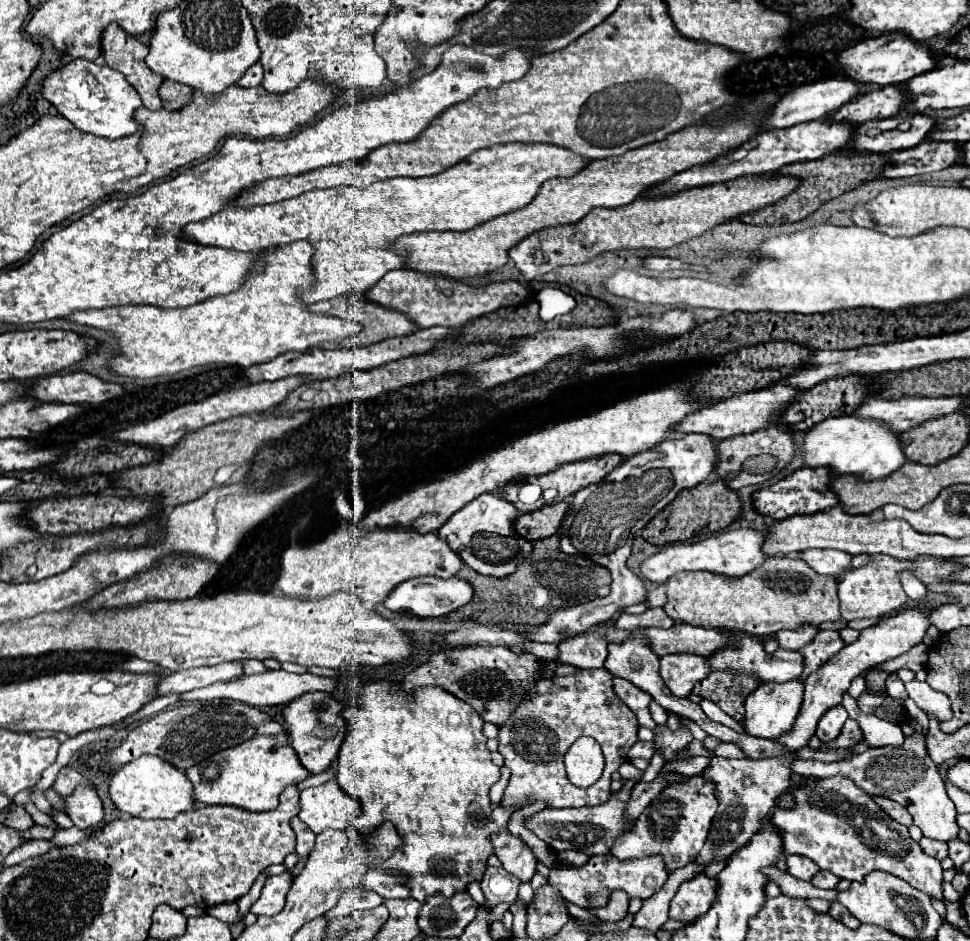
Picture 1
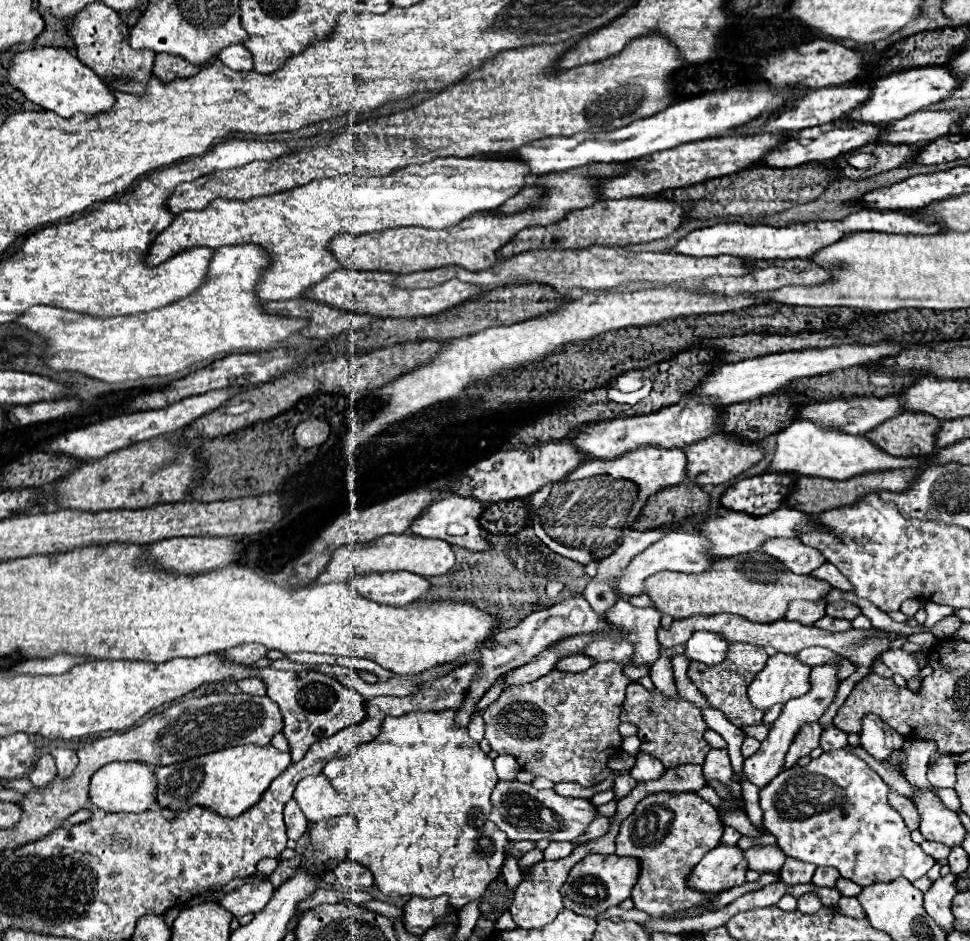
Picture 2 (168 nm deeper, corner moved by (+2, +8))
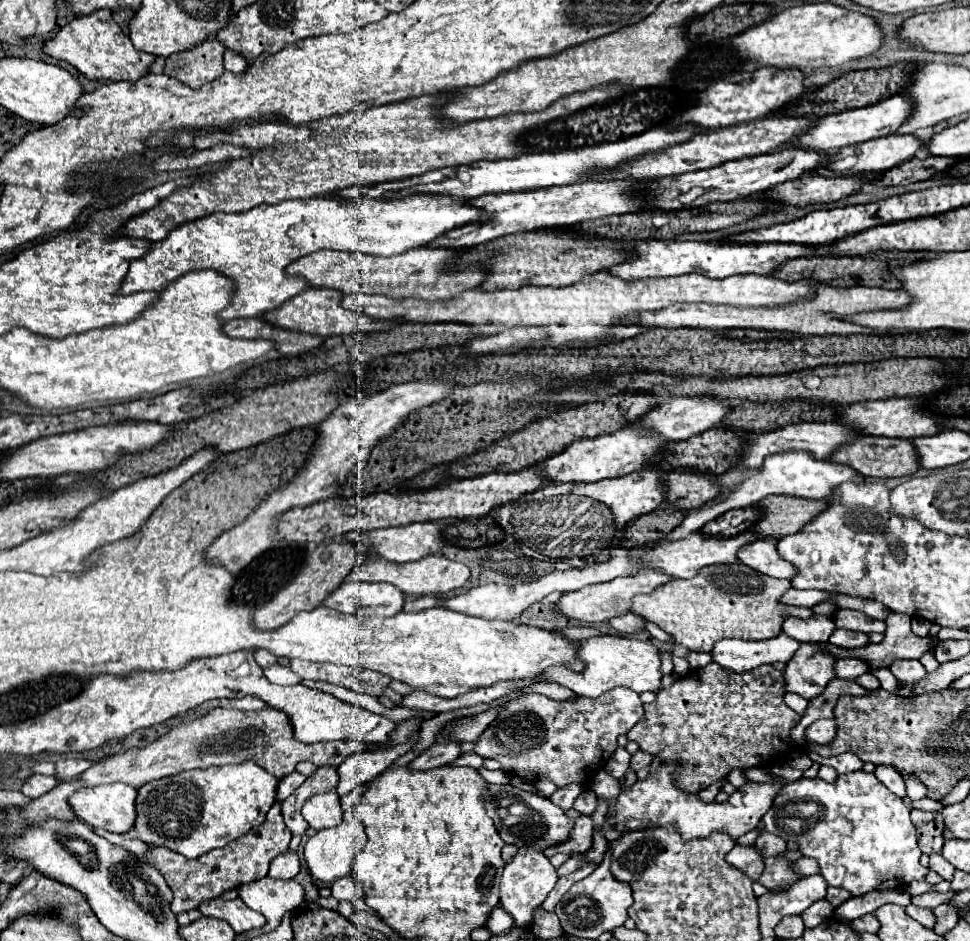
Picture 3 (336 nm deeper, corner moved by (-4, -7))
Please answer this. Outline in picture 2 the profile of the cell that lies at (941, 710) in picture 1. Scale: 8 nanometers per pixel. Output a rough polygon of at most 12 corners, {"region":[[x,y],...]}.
{"region":[[902,649],[882,653],[882,663],[904,679],[918,675],[912,653]]}

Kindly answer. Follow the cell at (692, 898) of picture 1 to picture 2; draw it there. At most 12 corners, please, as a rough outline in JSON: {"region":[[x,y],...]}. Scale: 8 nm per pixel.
{"region":[[738,845],[708,851],[690,875],[692,889],[720,893],[746,881]]}

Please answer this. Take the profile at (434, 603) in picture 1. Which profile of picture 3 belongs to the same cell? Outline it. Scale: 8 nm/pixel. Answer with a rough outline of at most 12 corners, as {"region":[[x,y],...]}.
{"region":[[342,582],[324,606],[396,616],[404,594],[382,582]]}

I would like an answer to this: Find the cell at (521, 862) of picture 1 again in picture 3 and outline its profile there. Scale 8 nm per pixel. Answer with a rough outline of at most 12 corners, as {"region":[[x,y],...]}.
{"region":[[558,788],[550,796],[556,806],[570,810],[584,788]]}

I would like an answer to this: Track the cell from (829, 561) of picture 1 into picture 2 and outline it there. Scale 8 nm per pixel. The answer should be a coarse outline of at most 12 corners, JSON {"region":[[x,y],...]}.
{"region":[[800,539],[766,541],[760,551],[796,575],[824,563],[822,553]]}

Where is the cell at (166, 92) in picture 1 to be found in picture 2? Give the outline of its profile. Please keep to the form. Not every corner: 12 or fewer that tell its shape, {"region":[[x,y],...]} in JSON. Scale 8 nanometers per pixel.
{"region":[[158,53],[154,75],[162,81],[192,77],[196,65],[182,57]]}

